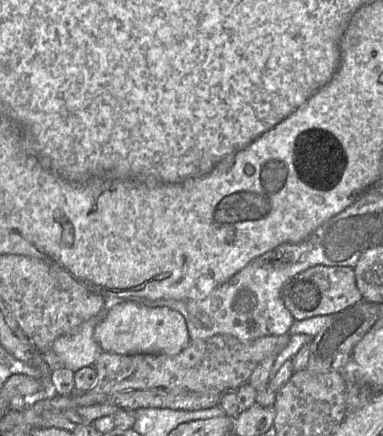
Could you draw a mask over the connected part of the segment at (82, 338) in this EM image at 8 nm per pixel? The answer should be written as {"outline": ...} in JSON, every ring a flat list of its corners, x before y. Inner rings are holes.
{"outline":[[100,312,90,318,72,334,60,336,55,340,52,349,61,358,65,367,76,372,82,367,94,365,103,352,94,338,94,329,106,312]]}

